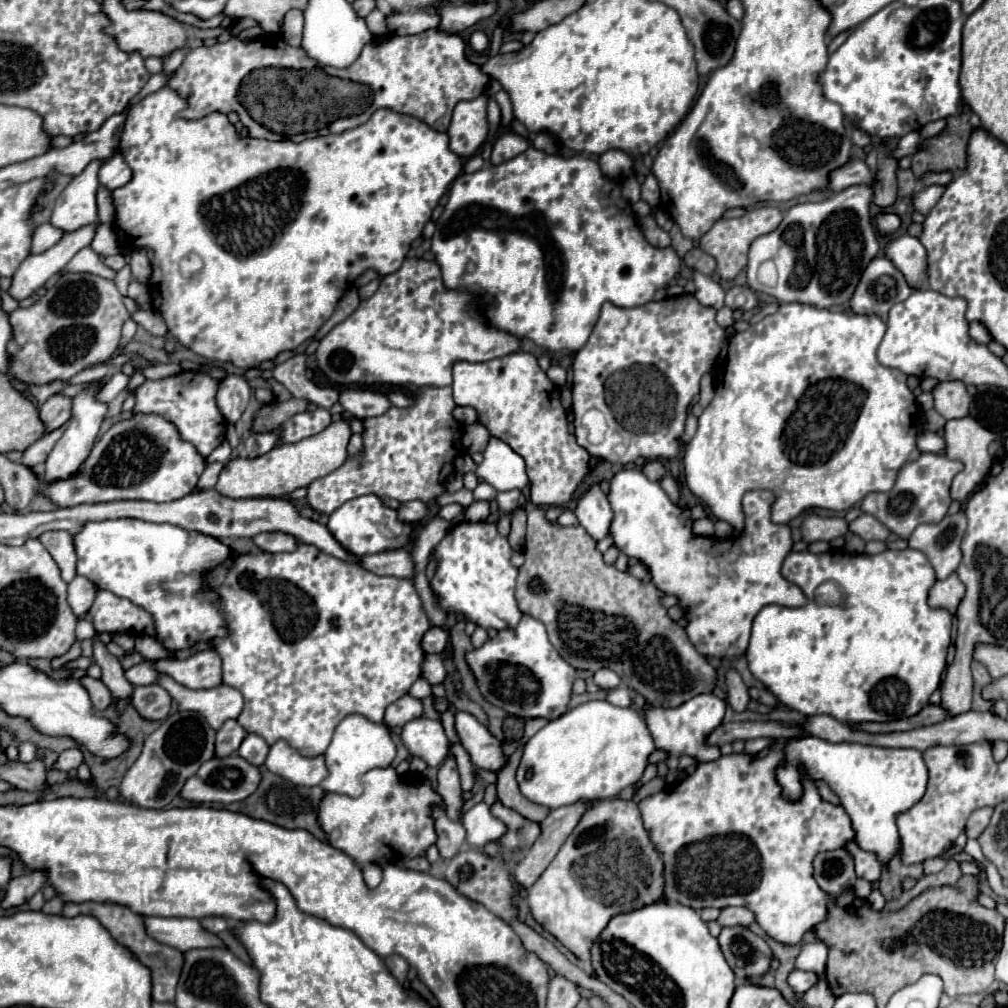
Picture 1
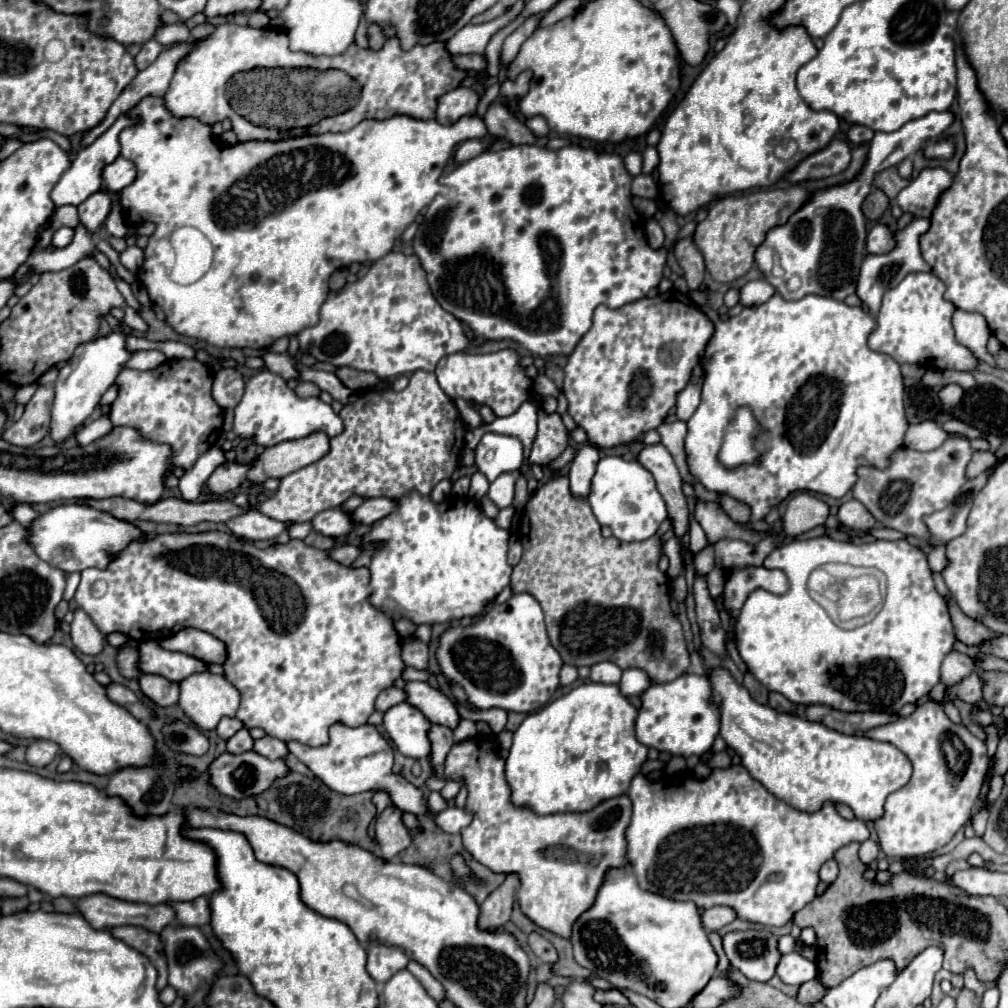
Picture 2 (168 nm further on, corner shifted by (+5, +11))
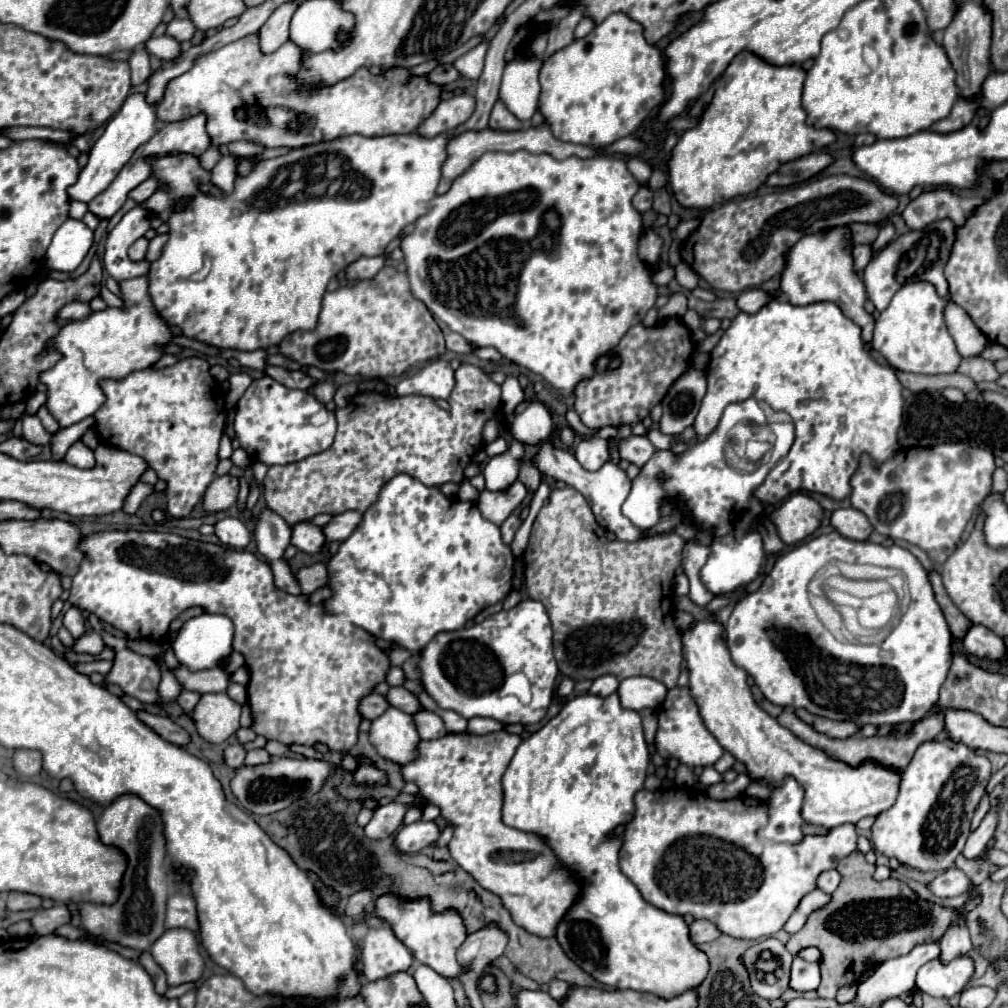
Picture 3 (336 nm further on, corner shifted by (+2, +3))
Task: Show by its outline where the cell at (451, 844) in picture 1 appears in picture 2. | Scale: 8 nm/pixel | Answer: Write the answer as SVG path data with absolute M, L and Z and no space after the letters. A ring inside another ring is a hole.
M334 724L330 728L330 742L326 746L310 748L300 742L286 742L288 752L292 752L298 760L302 760L328 788L340 792L340 794L360 794L366 790L384 790L390 794L392 804L404 812L422 814L428 812L428 804L424 798L424 792L410 782L406 782L402 776L392 772L394 754L390 744L384 740L384 736L372 726L364 724L358 728L348 728L342 724Z

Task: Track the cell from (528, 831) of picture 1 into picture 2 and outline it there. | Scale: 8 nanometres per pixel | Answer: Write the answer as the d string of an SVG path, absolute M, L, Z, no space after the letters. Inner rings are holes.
M474 736L464 742L456 742L444 762L444 780L456 780L466 786L468 798L464 810L472 814L472 822L462 836L464 850L472 854L474 860L500 874L516 874L520 878L518 888L518 904L520 910L540 928L550 930L562 938L570 938L572 924L576 918L586 912L596 898L598 888L602 886L606 868L626 866L626 828L632 816L632 802L628 796L616 796L594 810L584 814L534 814L530 808L516 808L510 800L510 786L504 778L504 758L500 756L500 748L494 736Z

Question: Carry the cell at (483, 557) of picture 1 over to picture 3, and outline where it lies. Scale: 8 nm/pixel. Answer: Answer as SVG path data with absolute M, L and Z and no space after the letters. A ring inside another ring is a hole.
M399 474L383 486L377 504L365 512L361 526L329 560L333 596L325 606L327 612L345 616L373 636L415 652L425 648L435 634L463 628L485 606L501 602L511 592L513 564L515 556L501 540L499 526L483 518L477 504L447 498L439 488L429 488L407 474Z

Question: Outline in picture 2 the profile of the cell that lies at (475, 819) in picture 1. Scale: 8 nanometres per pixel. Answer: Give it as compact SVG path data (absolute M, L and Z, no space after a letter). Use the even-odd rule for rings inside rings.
M446 808L442 812L438 812L434 816L434 824L438 830L448 832L448 834L458 834L462 828L466 828L470 824L472 816L468 812L464 812L464 808Z

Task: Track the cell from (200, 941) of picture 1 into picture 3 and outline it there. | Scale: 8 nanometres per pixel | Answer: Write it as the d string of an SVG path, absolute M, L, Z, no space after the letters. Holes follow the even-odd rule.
M55 904L53 908L49 910L39 910L33 918L31 918L31 924L35 928L35 932L41 936L41 934L51 934L55 932L59 926L63 924L69 924L71 922L71 912L65 904Z

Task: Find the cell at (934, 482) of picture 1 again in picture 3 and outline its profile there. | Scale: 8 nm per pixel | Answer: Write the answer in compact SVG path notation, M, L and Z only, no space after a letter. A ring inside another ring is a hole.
M963 442L937 444L931 448L909 448L905 452L899 450L891 460L879 466L875 466L869 456L863 456L859 470L851 478L851 506L861 510L879 534L889 538L901 538L919 546L929 554L935 566L941 566L957 548L957 542L961 540L971 516L975 514L975 508L991 492L993 470L995 460L991 452Z

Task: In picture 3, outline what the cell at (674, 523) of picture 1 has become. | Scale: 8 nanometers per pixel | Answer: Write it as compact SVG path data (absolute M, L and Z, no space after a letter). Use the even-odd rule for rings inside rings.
M543 442L543 444L539 446L539 452L537 452L537 468L539 468L543 474L547 474L547 476L551 476L551 478L555 478L555 480L559 480L559 482L565 482L565 484L573 486L575 490L579 490L579 492L585 496L585 500L589 502L589 506L591 506L591 510L593 510L597 522L599 522L605 530L611 530L611 532L617 536L617 540L637 542L637 540L641 540L641 538L649 538L649 536L655 536L655 534L663 534L663 532L667 532L667 530L671 530L671 528L675 526L684 524L684 519L677 506L673 506L673 504L661 504L661 506L659 506L661 518L659 518L659 522L657 522L653 528L641 530L641 528L633 526L631 520L627 520L627 518L621 514L621 504L625 502L625 498L627 498L629 492L631 492L631 480L629 480L627 472L625 472L621 466L613 464L613 462L603 464L597 472L587 472L585 468L581 468L581 464L575 460L575 456L573 456L571 452L557 450L557 448L553 448L549 442Z

